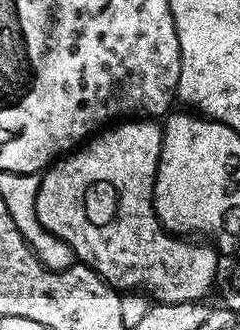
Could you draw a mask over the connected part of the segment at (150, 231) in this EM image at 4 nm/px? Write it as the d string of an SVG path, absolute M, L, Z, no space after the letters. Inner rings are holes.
M125 120L120 124L110 125L108 128L102 129L96 136L90 137L88 141L77 147L68 156L62 156L48 167L41 174L41 183L38 188L38 196L35 200L35 212L38 214L39 224L49 233L61 238L73 250L74 255L84 265L93 267L110 286L121 292L137 292L140 286L146 286L150 290L148 293L152 295L158 303L168 304L171 302L199 302L206 296L205 293L213 286L213 281L217 278L217 258L219 254L212 245L196 246L196 241L186 240L181 236L174 236L161 225L157 218L157 213L153 207L153 185L155 184L155 176L157 175L157 161L159 160L159 152L161 151L161 131L162 127L153 120Z

